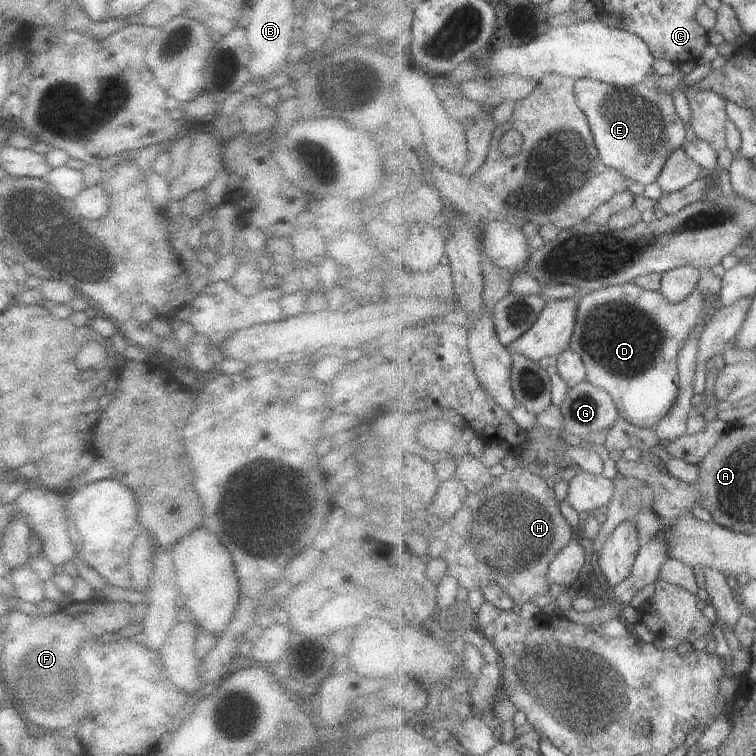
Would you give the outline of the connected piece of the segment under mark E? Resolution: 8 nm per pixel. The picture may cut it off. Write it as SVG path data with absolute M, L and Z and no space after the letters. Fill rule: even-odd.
M650 72L639 86L622 88L585 77L577 80L575 90L606 164L644 186L660 179L671 155L687 142L687 127L679 116L674 96L659 88L659 78L656 72Z

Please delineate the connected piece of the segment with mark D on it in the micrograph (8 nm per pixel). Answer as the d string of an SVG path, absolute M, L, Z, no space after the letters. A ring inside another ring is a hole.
M635 281L626 283L626 286L602 288L592 294L587 292L578 312L578 324L571 349L579 352L590 366L587 380L612 394L622 417L637 426L655 429L681 397L682 350L694 334L707 328L720 308L721 294L703 291L700 286L686 301L680 303L669 302L661 290L644 290Z

